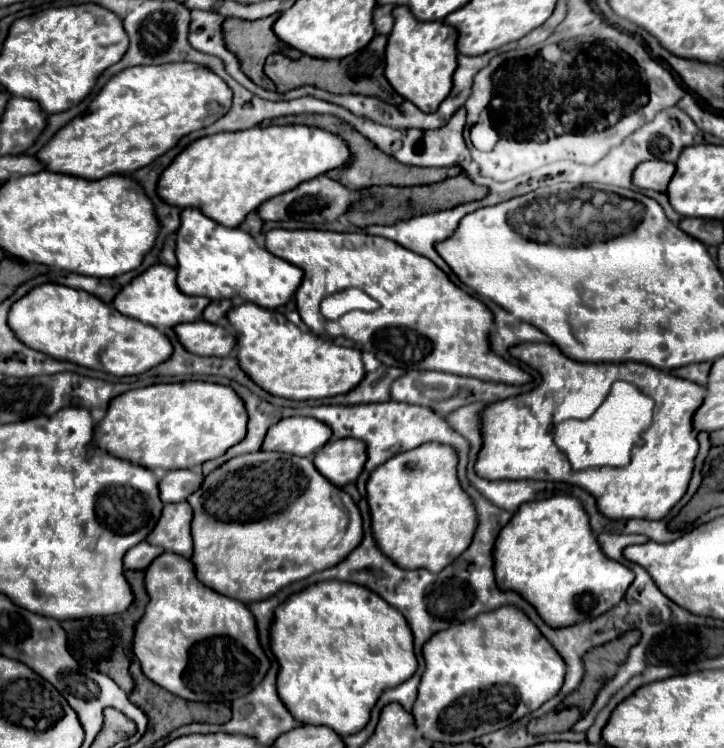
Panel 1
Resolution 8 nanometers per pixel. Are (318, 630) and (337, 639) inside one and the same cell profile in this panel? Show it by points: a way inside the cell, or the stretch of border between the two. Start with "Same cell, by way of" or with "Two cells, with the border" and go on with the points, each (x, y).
Same cell, by way of (326, 638)

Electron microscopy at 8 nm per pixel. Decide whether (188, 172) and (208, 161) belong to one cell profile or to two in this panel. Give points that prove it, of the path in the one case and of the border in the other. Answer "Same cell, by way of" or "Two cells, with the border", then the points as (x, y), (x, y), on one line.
Same cell, by way of (198, 171)

